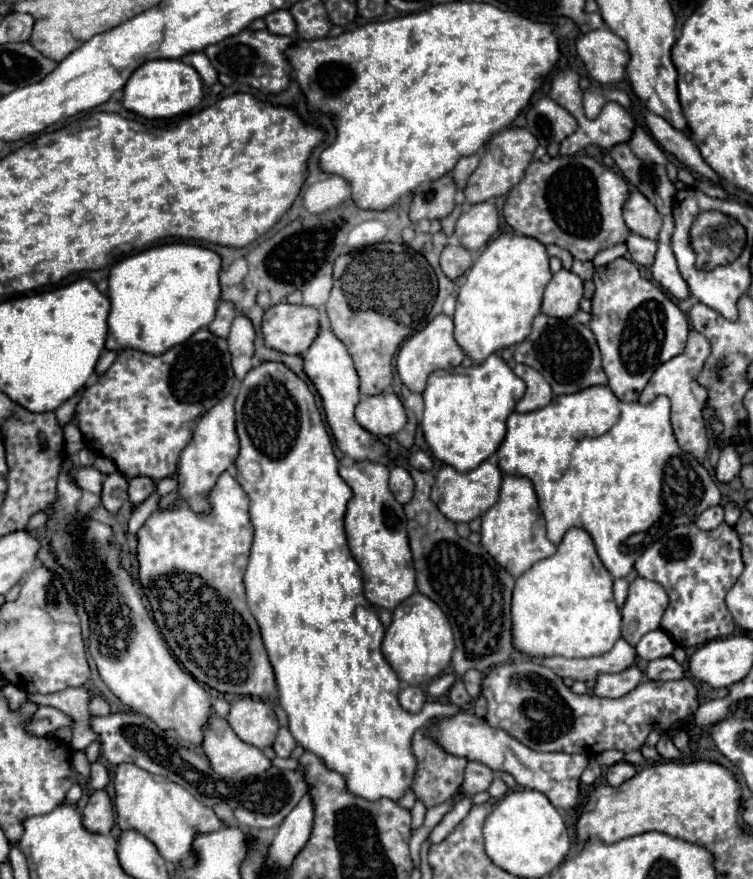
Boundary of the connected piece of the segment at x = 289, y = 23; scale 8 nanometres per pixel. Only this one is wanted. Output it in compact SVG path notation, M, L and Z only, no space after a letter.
M276 10L276 12L270 12L266 18L264 18L268 30L272 34L278 34L278 36L292 36L296 32L296 24L294 24L294 18L290 16L288 10Z

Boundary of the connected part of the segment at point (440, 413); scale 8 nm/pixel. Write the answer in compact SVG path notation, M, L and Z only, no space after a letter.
M496 354L484 364L454 370L436 370L424 390L422 434L432 456L458 472L470 472L488 460L506 436L506 418L514 412L516 402L524 396L526 384Z

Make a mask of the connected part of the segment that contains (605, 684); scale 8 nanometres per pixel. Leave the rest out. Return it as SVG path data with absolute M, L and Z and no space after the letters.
M630 666L616 674L598 674L594 680L594 688L590 692L594 696L604 696L604 698L620 698L626 692L630 692L630 688L636 688L642 676L644 674L636 666Z

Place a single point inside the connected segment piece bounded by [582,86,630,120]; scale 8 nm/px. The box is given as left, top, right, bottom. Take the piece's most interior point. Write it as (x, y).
(594, 98)

